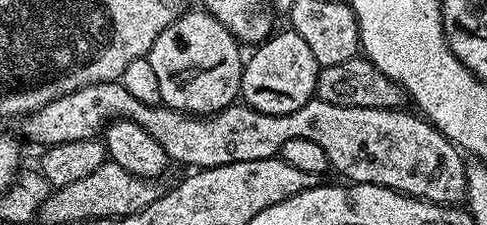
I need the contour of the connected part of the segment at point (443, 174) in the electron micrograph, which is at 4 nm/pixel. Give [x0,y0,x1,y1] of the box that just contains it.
[19,80,467,206]

